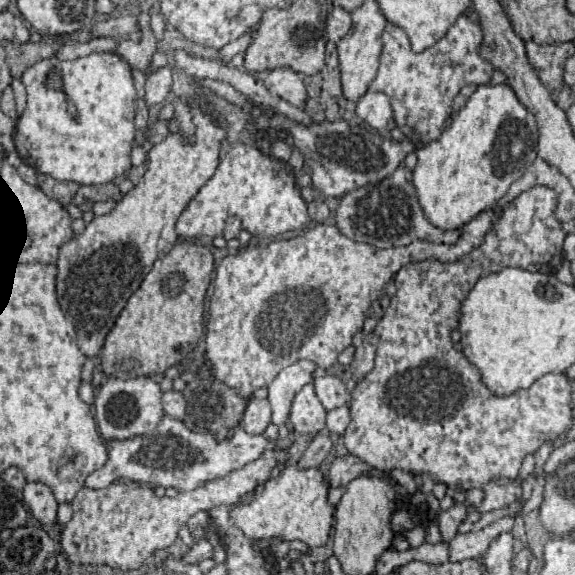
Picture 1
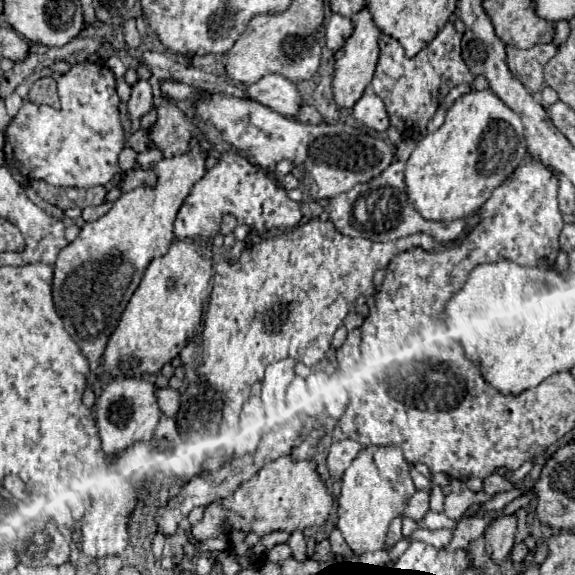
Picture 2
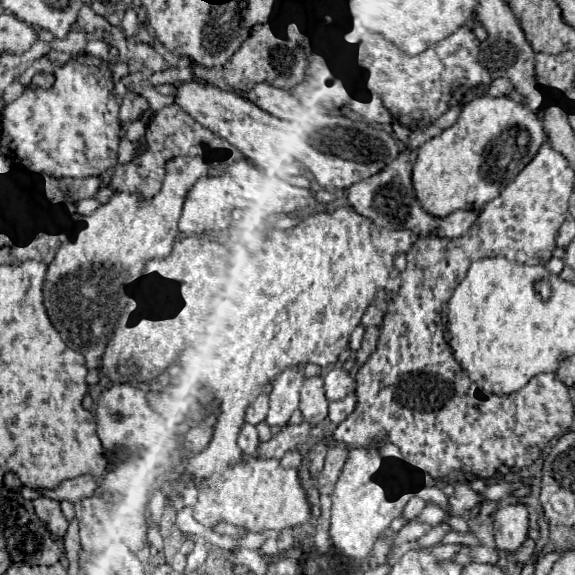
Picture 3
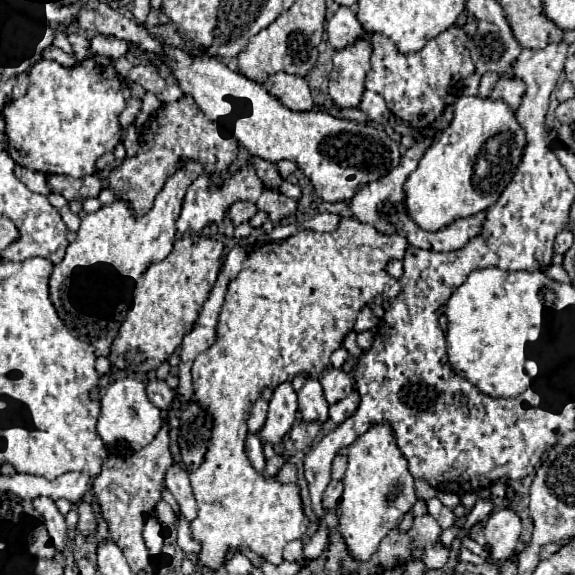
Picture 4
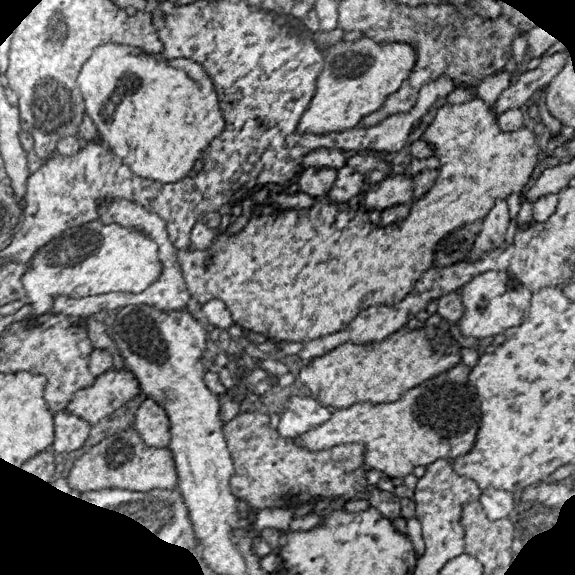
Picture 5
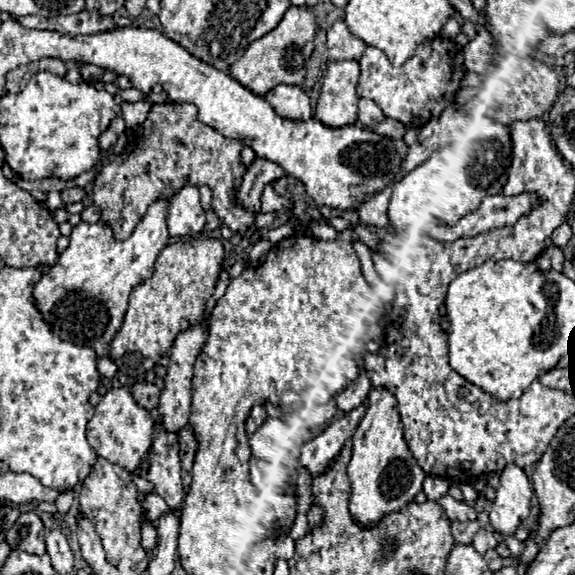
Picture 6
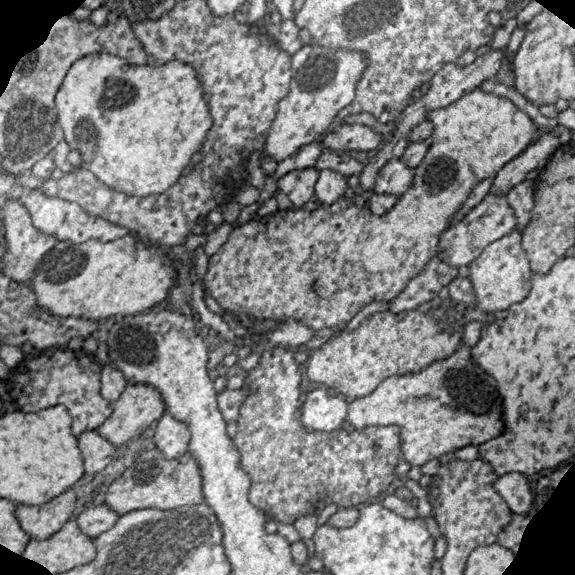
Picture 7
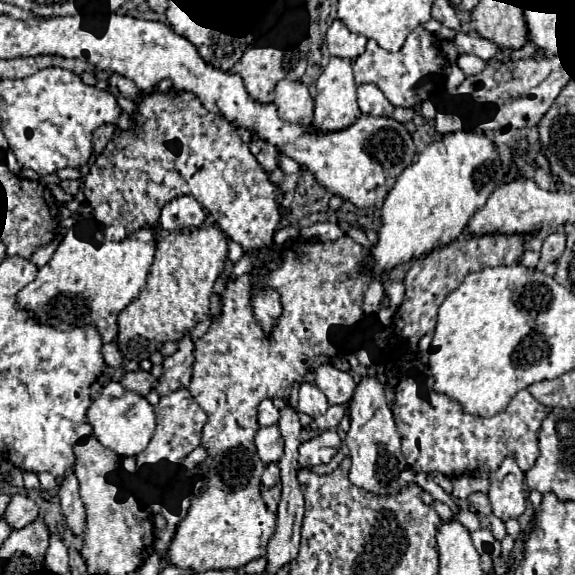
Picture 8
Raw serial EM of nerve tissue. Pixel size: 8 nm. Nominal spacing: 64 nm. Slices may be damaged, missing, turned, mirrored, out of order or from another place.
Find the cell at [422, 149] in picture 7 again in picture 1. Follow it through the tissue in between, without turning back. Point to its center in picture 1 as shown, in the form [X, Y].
[174, 456]

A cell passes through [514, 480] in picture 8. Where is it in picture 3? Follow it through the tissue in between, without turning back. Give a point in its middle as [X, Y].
[511, 522]

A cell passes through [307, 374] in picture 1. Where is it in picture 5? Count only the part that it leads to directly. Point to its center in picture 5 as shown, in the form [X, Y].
[395, 188]

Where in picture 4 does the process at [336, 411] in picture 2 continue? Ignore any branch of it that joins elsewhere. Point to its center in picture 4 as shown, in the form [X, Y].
[346, 408]

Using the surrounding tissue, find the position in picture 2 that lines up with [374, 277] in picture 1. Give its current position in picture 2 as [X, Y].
[360, 274]

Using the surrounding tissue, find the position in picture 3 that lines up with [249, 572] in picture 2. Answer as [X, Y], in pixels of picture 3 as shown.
[243, 562]

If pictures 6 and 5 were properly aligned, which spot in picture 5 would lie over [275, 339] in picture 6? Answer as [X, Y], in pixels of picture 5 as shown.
[322, 263]

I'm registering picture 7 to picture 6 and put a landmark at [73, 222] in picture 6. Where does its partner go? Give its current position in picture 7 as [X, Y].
[415, 470]

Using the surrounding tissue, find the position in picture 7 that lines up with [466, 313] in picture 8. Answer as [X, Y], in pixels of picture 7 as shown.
[151, 165]

